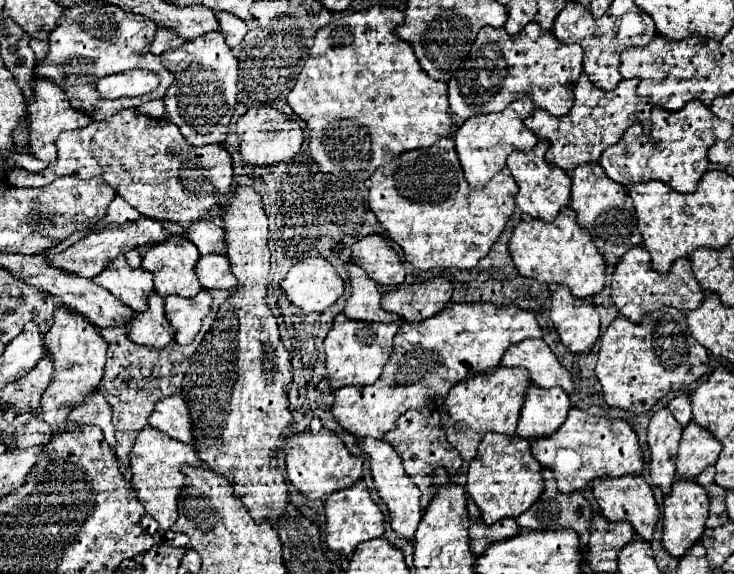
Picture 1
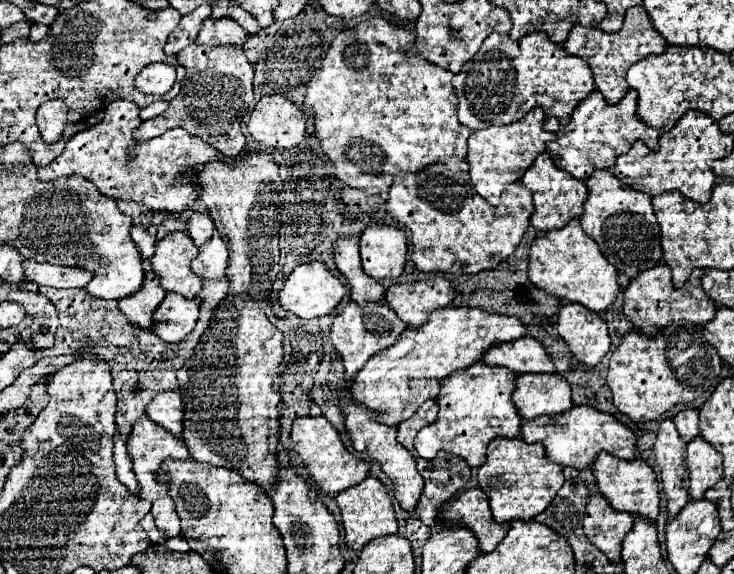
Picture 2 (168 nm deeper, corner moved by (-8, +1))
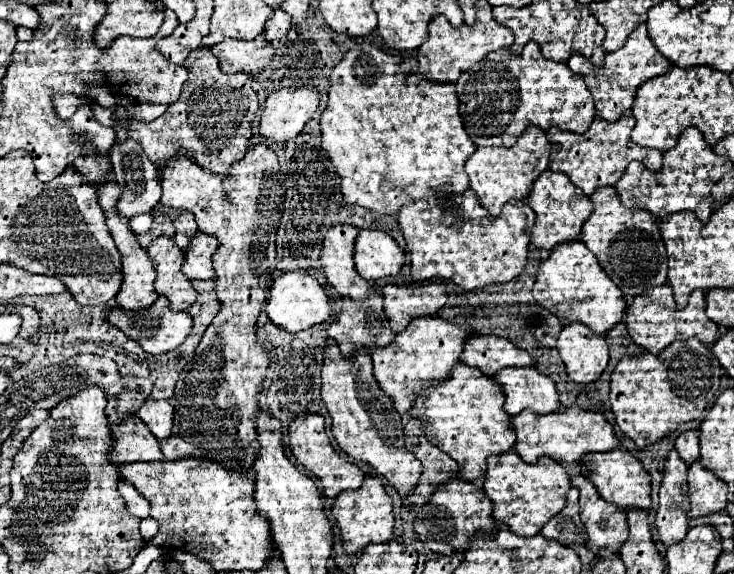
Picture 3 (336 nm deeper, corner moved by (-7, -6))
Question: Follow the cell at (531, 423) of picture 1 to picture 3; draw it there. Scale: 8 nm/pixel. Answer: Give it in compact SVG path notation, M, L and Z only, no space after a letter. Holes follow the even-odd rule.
M508 367L494 375L504 387L508 415L518 415L526 409L546 415L560 409L560 395L556 383L534 367Z

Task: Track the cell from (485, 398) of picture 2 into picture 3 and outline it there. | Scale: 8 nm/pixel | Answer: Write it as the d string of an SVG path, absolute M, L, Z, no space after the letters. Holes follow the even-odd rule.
M456 365L454 375L440 383L440 385L434 385L426 391L422 391L418 395L418 403L414 405L414 411L412 415L414 417L424 417L426 419L426 439L440 447L446 455L450 455L458 467L460 467L460 477L464 481L474 481L478 477L482 477L486 473L486 457L488 455L498 455L498 453L506 453L514 447L516 443L516 431L514 427L510 425L510 415L504 411L504 391L502 391L502 385L496 383L494 377L490 375L484 375L482 371L478 371L476 367L468 367L468 365Z

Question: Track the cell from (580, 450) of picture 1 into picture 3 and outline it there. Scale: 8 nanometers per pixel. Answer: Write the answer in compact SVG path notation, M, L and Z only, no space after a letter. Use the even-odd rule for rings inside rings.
M564 407L556 413L538 415L534 411L522 411L510 419L512 427L516 429L516 453L526 463L536 463L538 457L548 455L558 463L576 463L586 453L608 453L620 445L612 425L606 421L602 413L584 411L580 407Z

